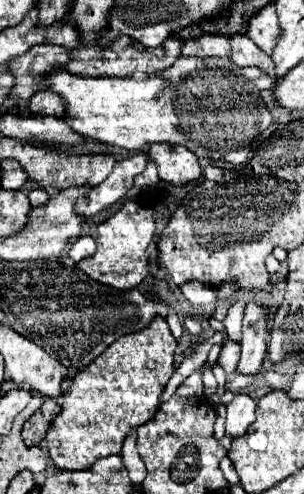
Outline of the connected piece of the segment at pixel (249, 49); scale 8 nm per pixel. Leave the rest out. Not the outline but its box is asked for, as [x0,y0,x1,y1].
[230,35,278,83]

